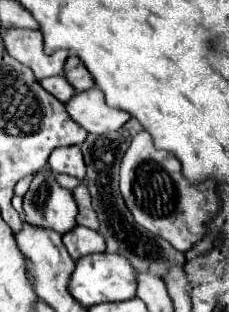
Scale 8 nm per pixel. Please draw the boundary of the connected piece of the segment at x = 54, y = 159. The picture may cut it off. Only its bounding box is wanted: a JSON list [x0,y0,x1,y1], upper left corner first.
[48,146,86,180]

